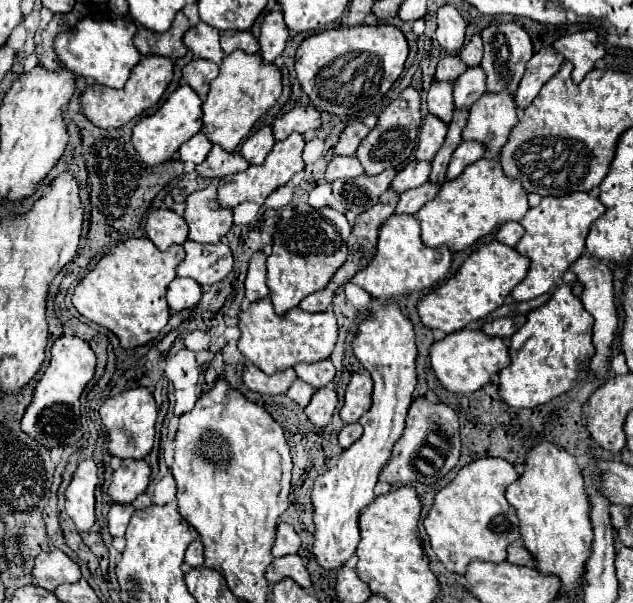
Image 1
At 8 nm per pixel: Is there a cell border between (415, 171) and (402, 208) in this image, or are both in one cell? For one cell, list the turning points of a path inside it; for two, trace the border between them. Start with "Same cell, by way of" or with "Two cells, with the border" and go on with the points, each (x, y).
Two cells, with the border (399, 195), (402, 194), (402, 192), (407, 192), (408, 190), (419, 188), (420, 186), (422, 186), (422, 184), (425, 184), (429, 181)

